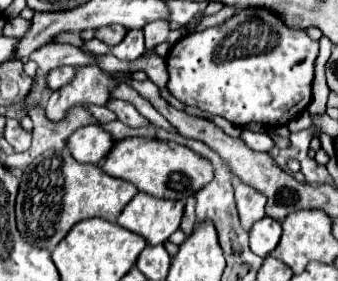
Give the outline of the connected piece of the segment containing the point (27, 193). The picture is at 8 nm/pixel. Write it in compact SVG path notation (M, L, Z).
M66 149L44 151L22 173L16 197L18 231L30 245L52 251L84 219L102 217L116 223L116 217L136 193L138 189L132 183L106 175L98 165L78 163Z

